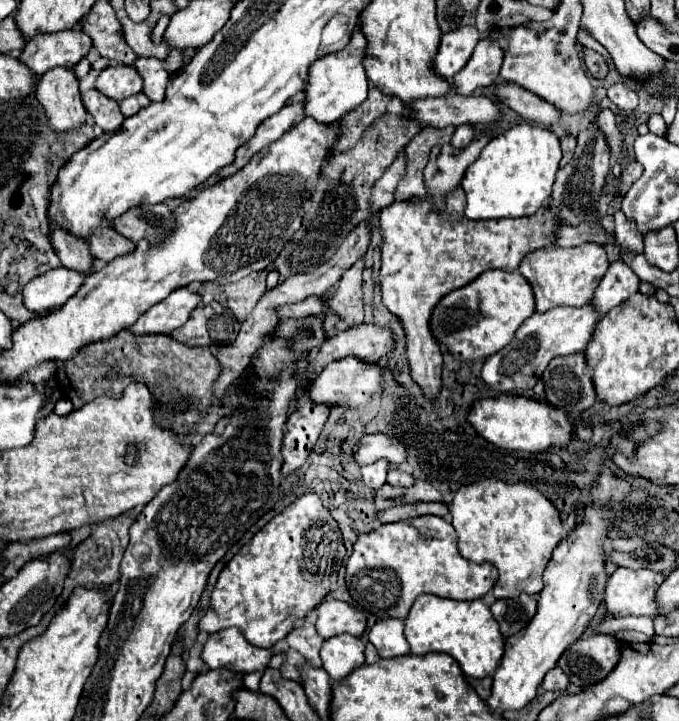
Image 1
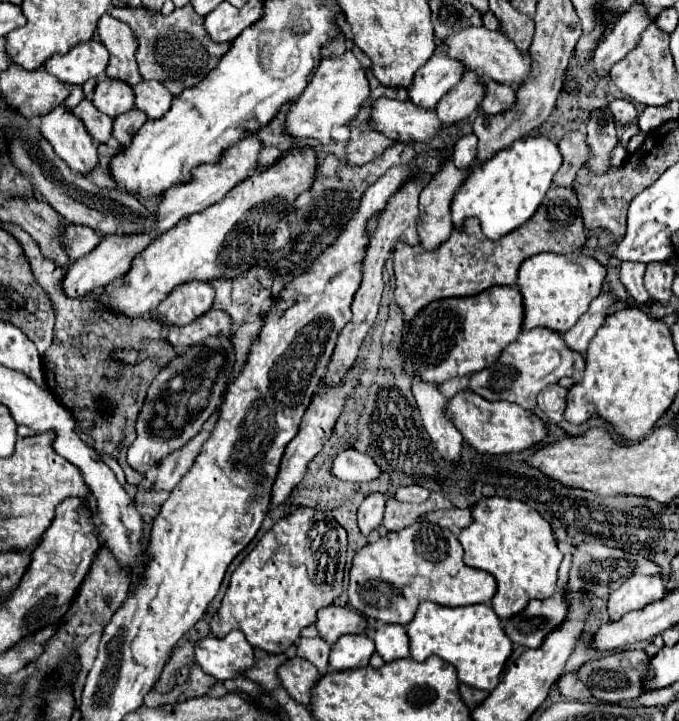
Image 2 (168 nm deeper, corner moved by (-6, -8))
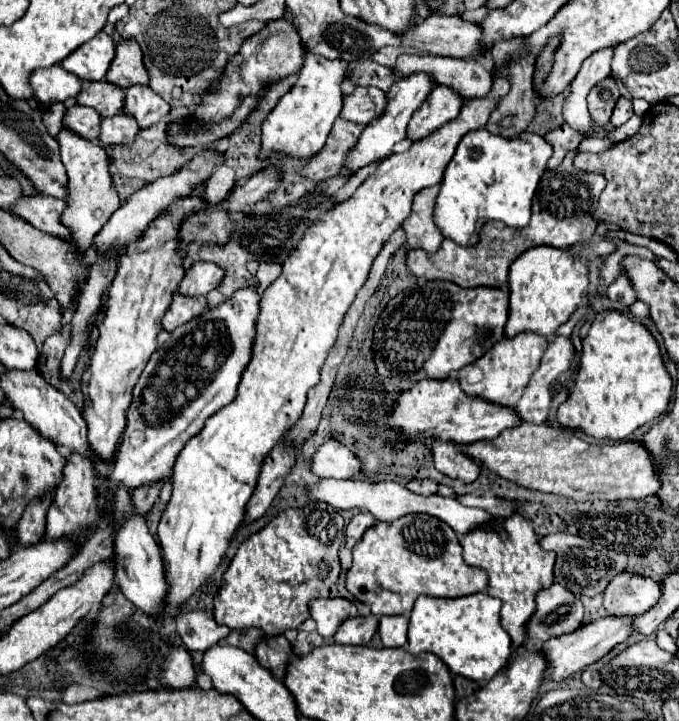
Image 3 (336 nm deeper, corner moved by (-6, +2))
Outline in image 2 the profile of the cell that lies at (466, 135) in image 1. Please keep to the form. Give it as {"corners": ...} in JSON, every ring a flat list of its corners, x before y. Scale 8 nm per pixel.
{"corners":[[476,135,460,137,453,147,452,161,458,169,466,169,468,177,452,197,452,225,456,231,462,231,464,219,478,217,482,231,488,239,496,241,522,223,526,223,542,203,546,191,552,185,554,173,562,165,562,155,558,147,546,137,524,137,512,147,498,151,484,163,476,161]]}

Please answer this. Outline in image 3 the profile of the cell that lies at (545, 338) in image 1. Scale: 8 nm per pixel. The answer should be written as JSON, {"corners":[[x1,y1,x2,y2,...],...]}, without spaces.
{"corners":[[524,331,524,333,518,333,516,337,512,339,502,339,498,341,488,353,484,353,484,357,480,357,474,367,480,367,484,377,478,381,478,383,470,383,468,381,468,371,470,367,464,367,460,369,458,373,458,381,462,385,462,389,472,395,472,397,482,397,486,401,492,401,492,403,498,403,498,405,506,405,506,407,514,407,516,401,520,401,526,385,530,383,534,371,540,367,540,361,544,357,548,349,548,339,538,335,538,333,532,333,532,331]]}

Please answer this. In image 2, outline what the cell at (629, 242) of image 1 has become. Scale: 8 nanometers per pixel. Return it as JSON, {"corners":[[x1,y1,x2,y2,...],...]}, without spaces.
{"corners":[[624,261,620,265,620,281,626,287,628,295,640,305,640,307,652,307,654,301,650,299,648,291,644,291,642,285,642,277,644,277,646,265,644,263,632,263,632,261]]}

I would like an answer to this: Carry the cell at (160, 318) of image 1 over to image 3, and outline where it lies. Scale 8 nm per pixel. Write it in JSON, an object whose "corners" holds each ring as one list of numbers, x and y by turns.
{"corners":[[196,261,190,269,186,269,184,279,178,287,178,293,186,295,186,297,208,295,212,289,216,289,218,277,222,279,222,275,224,275,224,271,218,265,206,263,206,261]]}

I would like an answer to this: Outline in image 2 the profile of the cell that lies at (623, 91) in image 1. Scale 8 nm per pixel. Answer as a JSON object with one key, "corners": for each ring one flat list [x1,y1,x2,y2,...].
{"corners":[[614,99,610,103,610,109,614,113,614,119,620,123,620,125,626,125,626,123,632,123,636,119,636,109,630,101,626,99]]}

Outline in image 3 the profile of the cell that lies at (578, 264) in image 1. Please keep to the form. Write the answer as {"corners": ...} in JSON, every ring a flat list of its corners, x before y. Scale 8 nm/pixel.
{"corners":[[532,247,524,251,510,267,508,289,510,289,510,319,506,329,506,337,514,337,522,331,542,333,550,337,556,333,560,325,564,325,570,315,580,307,586,289,590,271,580,257,570,255,568,251,554,247]]}

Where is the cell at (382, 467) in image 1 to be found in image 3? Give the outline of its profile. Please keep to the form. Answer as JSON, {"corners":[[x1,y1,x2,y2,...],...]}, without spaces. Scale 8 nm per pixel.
{"corners":[[362,511,362,513,354,515,352,521,346,527,346,543,344,545,352,549,362,539,364,531,370,529,374,523,376,523,376,517,372,517,372,513,368,513,368,511]]}

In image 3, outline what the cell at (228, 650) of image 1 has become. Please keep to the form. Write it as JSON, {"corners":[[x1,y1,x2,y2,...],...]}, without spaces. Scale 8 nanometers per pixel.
{"corners":[[182,611,178,613,176,623,178,623,178,635,182,637,186,649,198,653,212,649,230,633,230,627,218,625,214,617,204,611,188,611,188,613]]}

